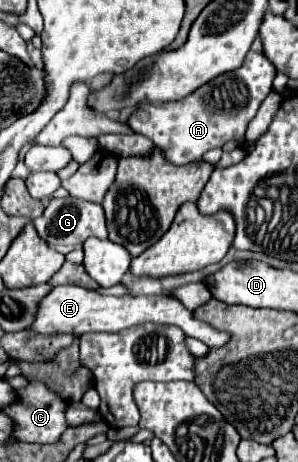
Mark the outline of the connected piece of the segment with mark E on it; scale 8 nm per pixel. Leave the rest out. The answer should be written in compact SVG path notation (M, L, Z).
M60 285L54 287L42 301L36 311L36 319L32 323L32 331L42 335L58 335L58 333L72 333L76 337L84 333L96 333L96 331L124 331L128 327L140 325L140 323L160 323L160 325L176 325L186 335L200 339L208 347L222 347L228 341L226 333L212 331L208 323L202 323L192 317L192 311L188 311L176 297L158 297L158 295L142 295L142 297L104 297L96 291L78 287L78 285Z

